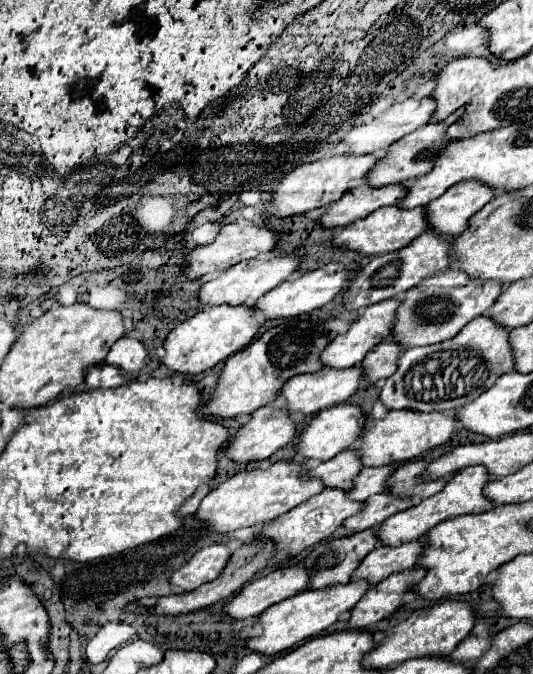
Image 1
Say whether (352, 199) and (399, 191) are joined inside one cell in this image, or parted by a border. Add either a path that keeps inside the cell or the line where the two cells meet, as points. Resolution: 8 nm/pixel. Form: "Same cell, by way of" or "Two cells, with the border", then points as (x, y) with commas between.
Same cell, by way of (375, 203)

